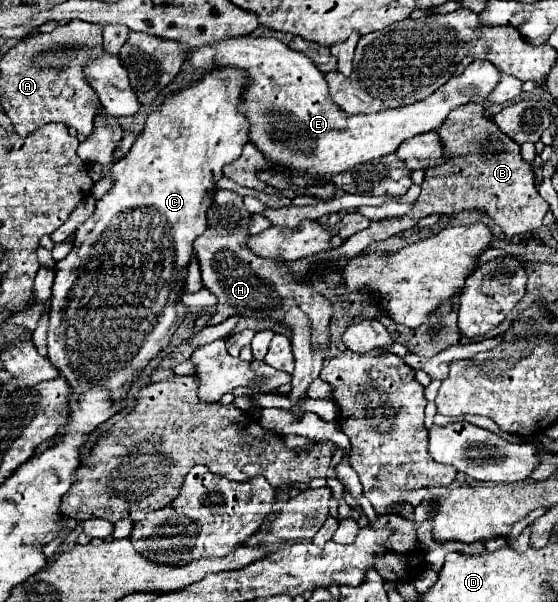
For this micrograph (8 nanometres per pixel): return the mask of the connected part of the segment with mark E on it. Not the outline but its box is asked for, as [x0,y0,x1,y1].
[187,35,501,175]

